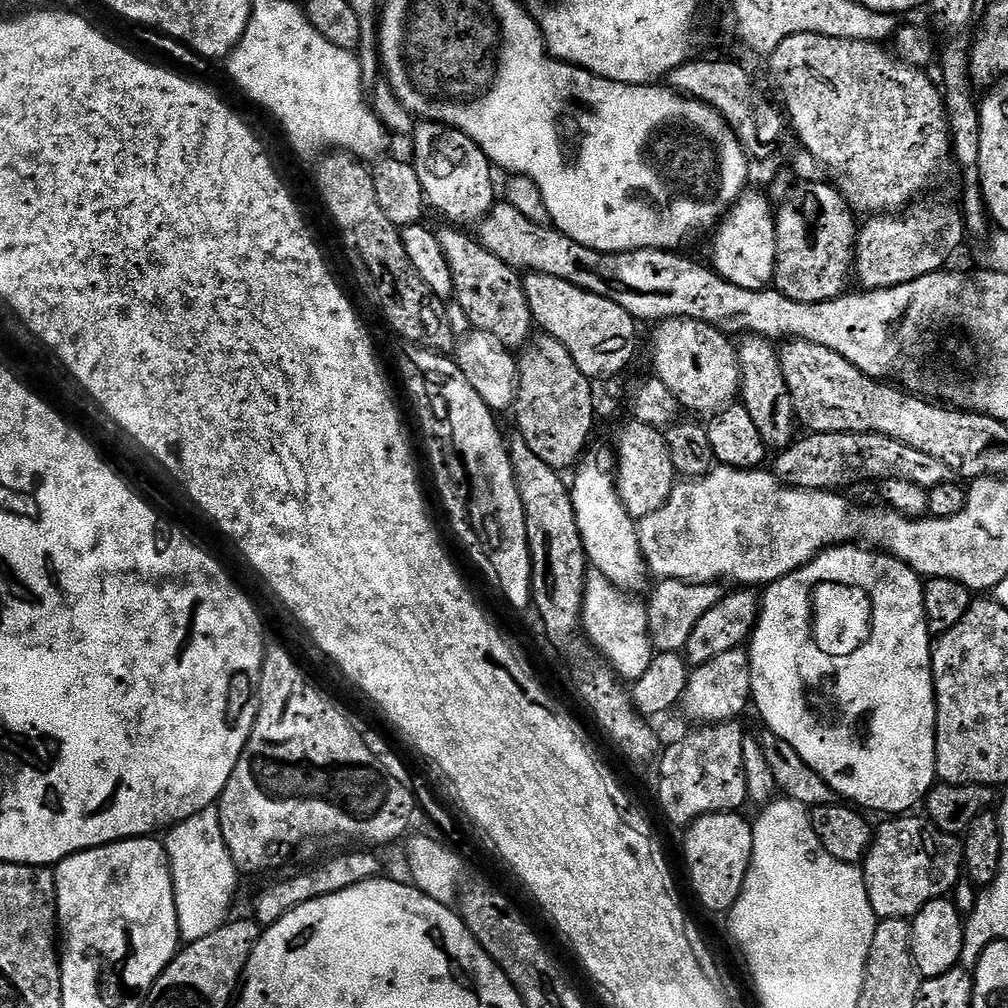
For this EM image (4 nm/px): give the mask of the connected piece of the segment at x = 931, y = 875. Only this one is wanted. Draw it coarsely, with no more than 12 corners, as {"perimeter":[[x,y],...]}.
{"perimeter":[[892,818],[862,857],[870,906],[915,917],[962,876],[957,841],[923,848],[925,821]]}

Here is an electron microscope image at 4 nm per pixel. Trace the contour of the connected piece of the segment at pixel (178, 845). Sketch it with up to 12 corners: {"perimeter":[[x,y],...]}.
{"perimeter":[[219,807],[166,836],[180,939],[229,919],[236,864]]}

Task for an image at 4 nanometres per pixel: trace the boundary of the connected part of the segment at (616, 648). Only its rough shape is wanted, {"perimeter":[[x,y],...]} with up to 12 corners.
{"perimeter":[[587,577],[582,628],[625,681],[654,655],[648,609]]}

